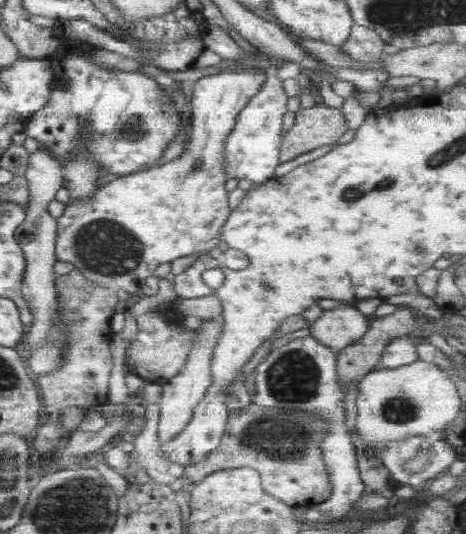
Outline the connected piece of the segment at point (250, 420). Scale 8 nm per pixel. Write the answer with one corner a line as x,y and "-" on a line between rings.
250,402
229,415
220,444
196,464
183,468
183,479
198,483
221,470
249,466
261,474
265,492
289,506
313,508
326,502
332,494
328,467
322,459
322,443
328,436
328,424
315,415
285,415
279,408

